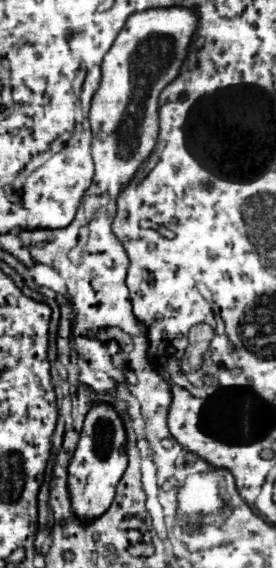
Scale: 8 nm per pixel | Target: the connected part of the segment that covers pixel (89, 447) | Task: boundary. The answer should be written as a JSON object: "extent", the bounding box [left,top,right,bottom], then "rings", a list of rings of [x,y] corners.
{"extent":[68,404,126,522],"rings":[[[110,404],[92,406],[86,414],[78,448],[68,466],[68,492],[76,520],[92,522],[108,512],[126,466],[126,432],[120,416]]]}

